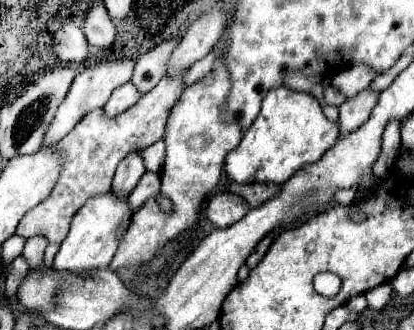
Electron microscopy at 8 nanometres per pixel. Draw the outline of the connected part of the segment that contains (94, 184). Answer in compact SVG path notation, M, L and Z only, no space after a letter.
M179 71L179 75L177 73L165 75L157 83L155 89L145 93L143 99L135 107L131 107L131 111L125 111L119 117L107 117L103 109L95 109L83 121L79 121L79 125L69 135L65 135L57 145L57 149L65 153L65 167L61 171L61 177L59 177L55 189L43 203L33 207L21 219L21 223L17 227L17 235L25 237L25 239L33 237L33 235L45 235L49 241L61 243L69 231L69 223L71 223L73 215L83 207L83 203L91 195L111 189L111 181L113 181L117 163L129 151L133 151L133 149L141 151L141 149L153 145L155 141L163 139L169 113L185 91L183 77L185 77L185 71Z

